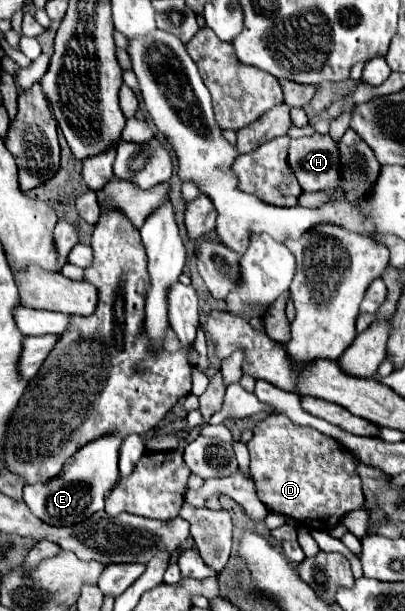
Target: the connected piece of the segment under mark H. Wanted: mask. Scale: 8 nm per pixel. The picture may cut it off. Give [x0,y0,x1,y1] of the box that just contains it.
[288,133,340,191]

